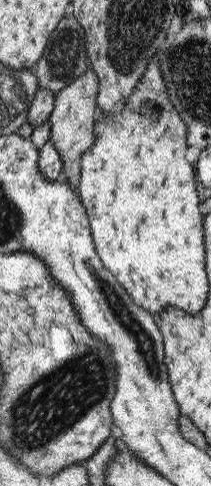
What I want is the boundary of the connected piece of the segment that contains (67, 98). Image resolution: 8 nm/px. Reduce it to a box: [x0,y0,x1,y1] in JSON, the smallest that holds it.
[47,70,98,189]

